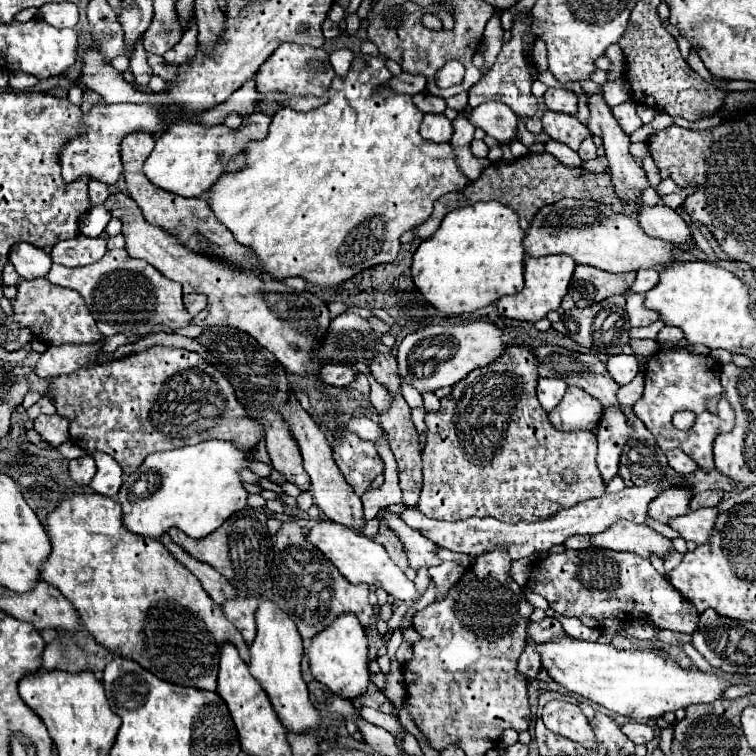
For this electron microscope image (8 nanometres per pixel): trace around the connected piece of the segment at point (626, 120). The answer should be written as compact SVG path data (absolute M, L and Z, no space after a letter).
M623 102L613 108L613 116L617 118L617 122L619 122L621 130L625 130L625 134L633 134L637 128L643 126L643 122L635 110L637 110L637 106L633 102Z

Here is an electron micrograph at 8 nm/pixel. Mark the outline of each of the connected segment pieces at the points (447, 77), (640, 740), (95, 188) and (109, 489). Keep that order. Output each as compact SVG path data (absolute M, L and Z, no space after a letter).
M449 60L449 62L437 72L435 82L437 82L439 88L455 86L455 84L459 84L459 82L463 80L463 72L465 72L465 68L463 68L461 62L457 62L457 60Z
M627 722L621 726L621 732L635 744L647 744L653 740L653 728L649 728L643 722Z
M97 180L89 182L89 198L91 198L91 206L101 206L109 196L109 186Z
M95 452L93 458L97 464L97 474L93 476L89 484L91 490L97 494L115 498L121 486L121 476L123 476L121 466L113 458L109 458L109 454L103 454L103 452Z

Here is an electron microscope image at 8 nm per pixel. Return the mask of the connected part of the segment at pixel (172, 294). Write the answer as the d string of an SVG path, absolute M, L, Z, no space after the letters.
M111 250L101 260L91 266L67 268L61 264L53 264L49 274L45 276L51 284L71 288L81 294L89 312L93 314L97 328L103 336L123 334L143 338L153 332L155 326L169 328L173 332L177 328L185 328L191 324L193 316L185 310L181 300L181 284L167 280L159 270L155 270L145 260L135 260L127 254L127 250Z

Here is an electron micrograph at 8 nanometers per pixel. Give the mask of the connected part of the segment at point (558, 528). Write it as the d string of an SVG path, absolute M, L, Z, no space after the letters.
M697 470L693 474L675 474L673 478L663 478L655 484L645 484L645 486L631 486L625 488L617 494L603 494L599 498L581 502L573 508L561 510L559 514L555 514L549 520L539 520L539 522L519 522L519 524L505 524L497 518L467 518L461 522L443 522L443 520L431 520L425 514L421 514L417 508L405 508L401 514L397 514L409 528L425 534L425 538L433 540L437 546L453 550L453 552L463 552L463 554L471 554L471 556L479 556L483 552L489 550L497 550L497 548L507 548L509 550L509 558L511 560L519 560L519 558L529 558L533 552L541 552L541 550L549 550L555 544L563 544L565 538L573 536L573 534L599 534L603 530L607 530L609 526L613 526L619 520L629 520L635 524L645 524L645 516L647 516L647 506L651 500L655 500L661 492L673 488L673 486L685 486L691 490L691 494L695 492L703 492L703 490L721 490L721 492L731 492L735 486L733 482L729 482L729 478L721 476L717 470L713 472L703 472Z

